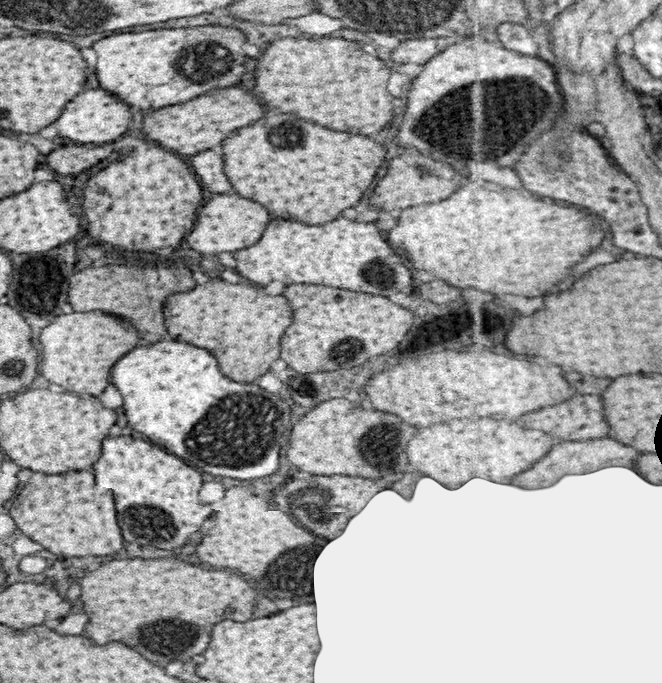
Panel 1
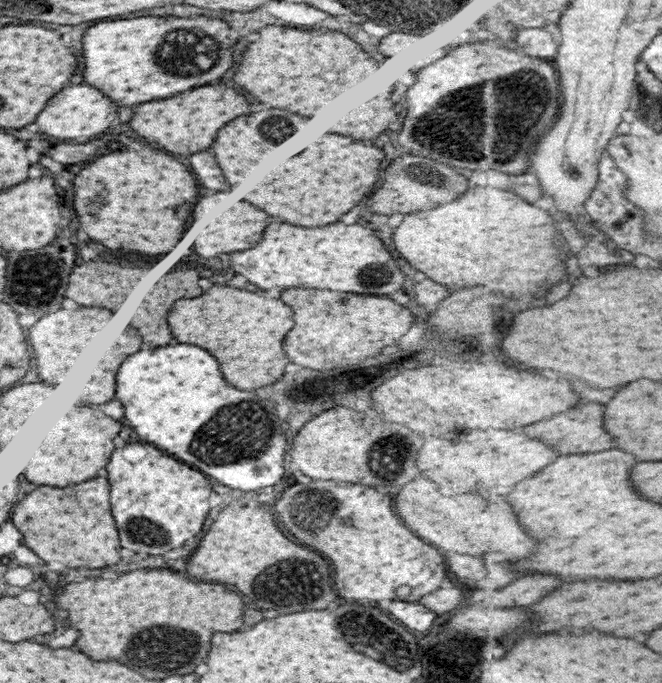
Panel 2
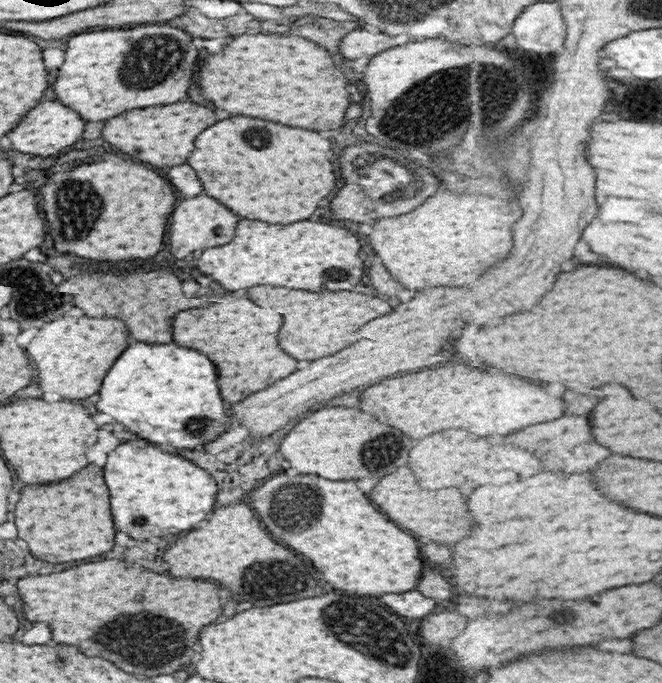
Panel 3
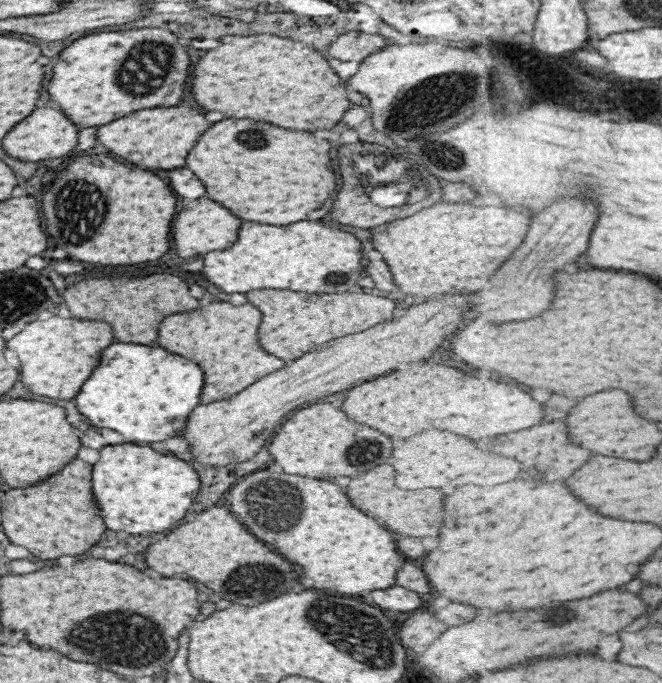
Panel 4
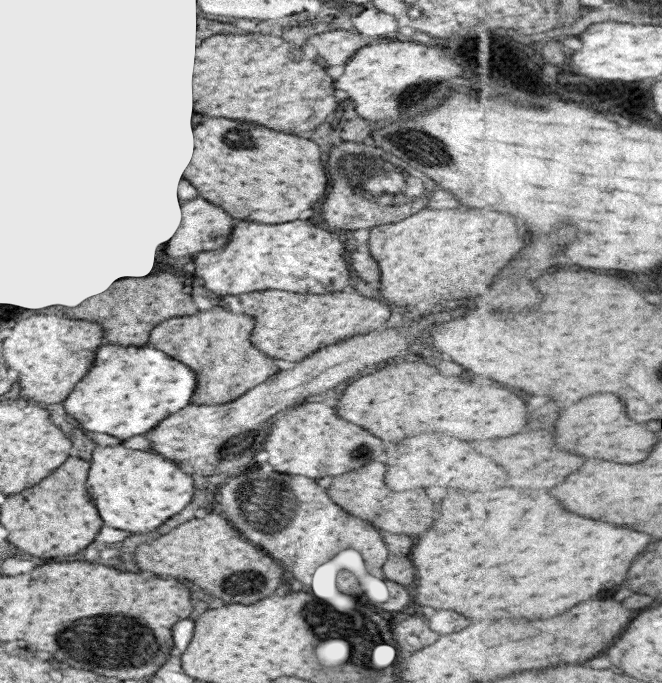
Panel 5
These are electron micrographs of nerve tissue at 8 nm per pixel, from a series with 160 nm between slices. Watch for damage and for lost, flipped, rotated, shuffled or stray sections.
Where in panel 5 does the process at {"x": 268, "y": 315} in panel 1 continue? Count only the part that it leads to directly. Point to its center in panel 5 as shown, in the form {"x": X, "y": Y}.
{"x": 215, "y": 344}

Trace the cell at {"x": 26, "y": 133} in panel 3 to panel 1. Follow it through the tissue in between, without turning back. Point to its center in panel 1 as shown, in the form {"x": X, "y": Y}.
{"x": 93, "y": 117}

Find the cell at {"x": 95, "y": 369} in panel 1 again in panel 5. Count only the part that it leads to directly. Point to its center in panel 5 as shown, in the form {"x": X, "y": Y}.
{"x": 51, "y": 354}

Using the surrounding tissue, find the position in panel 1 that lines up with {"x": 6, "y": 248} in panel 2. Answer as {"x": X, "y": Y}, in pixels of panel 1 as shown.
{"x": 5, "y": 254}

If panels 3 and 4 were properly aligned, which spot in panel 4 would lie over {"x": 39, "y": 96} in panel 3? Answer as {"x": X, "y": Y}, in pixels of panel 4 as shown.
{"x": 49, "y": 98}

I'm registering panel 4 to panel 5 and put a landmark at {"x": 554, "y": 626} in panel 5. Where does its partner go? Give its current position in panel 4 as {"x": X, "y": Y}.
{"x": 554, "y": 626}

